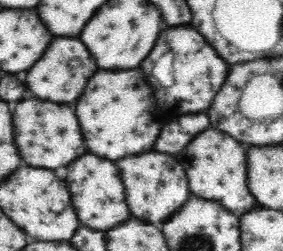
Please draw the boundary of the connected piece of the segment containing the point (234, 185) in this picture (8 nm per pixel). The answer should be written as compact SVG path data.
M206 130L198 134L184 150L184 160L188 166L188 176L190 176L190 188L194 195L200 198L214 200L222 204L224 208L230 208L234 214L246 214L254 210L258 204L254 194L248 190L248 156L244 146L228 136L222 130Z

